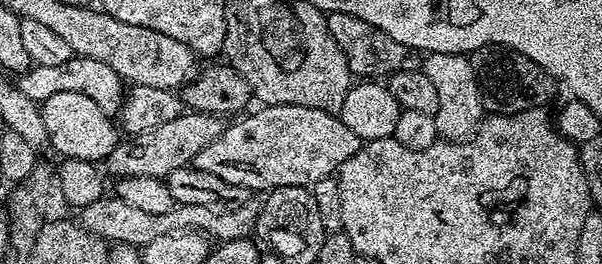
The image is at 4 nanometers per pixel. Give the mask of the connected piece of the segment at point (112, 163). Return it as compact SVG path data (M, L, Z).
M184 111L171 122L164 122L161 126L156 126L147 132L120 139L113 154L109 154L106 158L106 175L111 178L132 176L162 180L169 174L173 174L173 170L181 170L194 162L197 154L201 154L201 150L205 150L205 146L209 146L213 138L223 133L224 127L225 120L222 115Z

